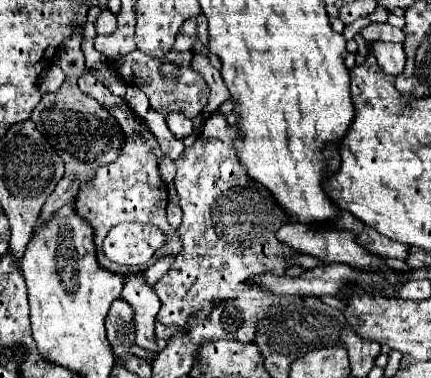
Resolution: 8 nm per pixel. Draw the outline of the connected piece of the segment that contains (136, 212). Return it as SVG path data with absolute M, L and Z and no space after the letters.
M85 70L85 74L79 78L79 88L81 92L85 92L87 96L95 98L105 110L109 110L109 114L117 120L121 134L123 134L123 146L119 150L119 158L107 166L99 166L93 174L93 178L85 184L79 186L79 192L75 196L75 212L79 214L79 218L83 218L87 224L91 224L93 234L95 234L95 248L97 248L97 262L101 268L117 272L117 264L113 264L111 260L105 258L101 242L107 236L109 228L117 226L119 222L151 222L157 224L159 228L165 230L167 234L167 242L164 247L157 250L152 260L156 261L162 255L172 255L174 257L182 250L182 242L177 230L173 230L167 222L167 204L169 204L169 196L167 196L167 186L161 178L159 172L159 160L163 154L163 150L159 148L153 132L145 126L145 122L127 106L127 102L123 98L115 98L101 82L97 82L97 78L93 74L89 74Z

